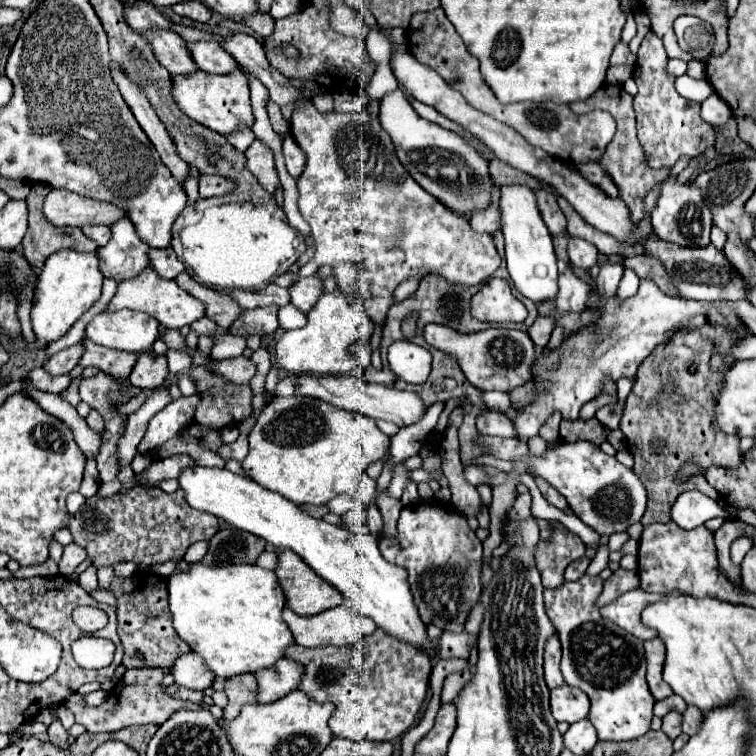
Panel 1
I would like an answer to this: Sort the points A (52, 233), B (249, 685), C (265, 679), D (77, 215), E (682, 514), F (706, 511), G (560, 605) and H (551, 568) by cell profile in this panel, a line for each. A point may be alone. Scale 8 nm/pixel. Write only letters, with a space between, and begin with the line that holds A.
A
B
C
D
E F
G
H

